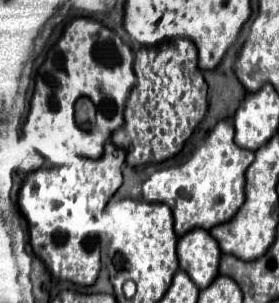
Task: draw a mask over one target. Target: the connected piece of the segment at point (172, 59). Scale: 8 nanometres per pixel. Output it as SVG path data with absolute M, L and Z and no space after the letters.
M175 38L171 42L163 42L151 48L141 48L135 54L135 76L137 84L131 88L125 106L125 126L111 136L111 142L115 146L123 146L123 150L127 152L125 162L129 166L165 162L181 152L183 144L189 140L189 136L207 112L207 84L197 66L197 50L187 38Z

